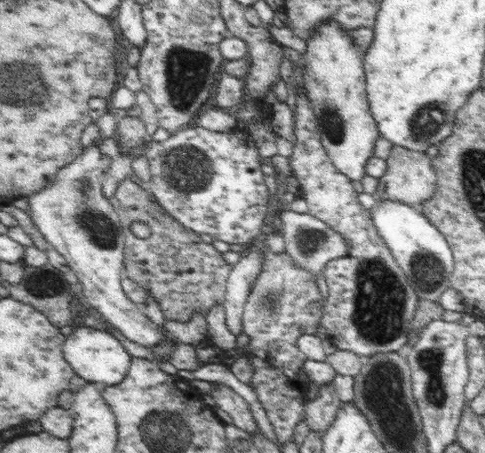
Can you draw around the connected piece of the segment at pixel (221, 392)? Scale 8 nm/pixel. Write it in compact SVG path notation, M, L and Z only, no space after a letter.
M216 383L211 384L213 384L213 392L210 395L216 401L216 405L232 417L234 425L254 437L259 428L249 405L228 386Z

